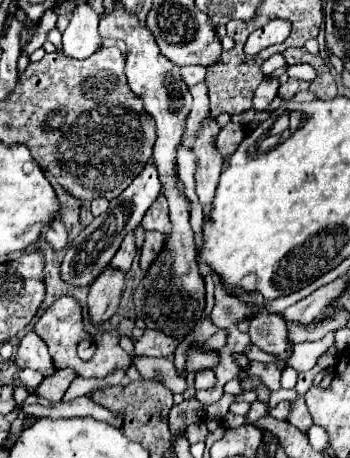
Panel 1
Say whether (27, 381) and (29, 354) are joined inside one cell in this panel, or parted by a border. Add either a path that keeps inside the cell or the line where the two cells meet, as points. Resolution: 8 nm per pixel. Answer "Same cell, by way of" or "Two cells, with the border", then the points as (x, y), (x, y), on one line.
Two cells, with the border (21, 369), (30, 368), (31, 370), (40, 372), (45, 377)

